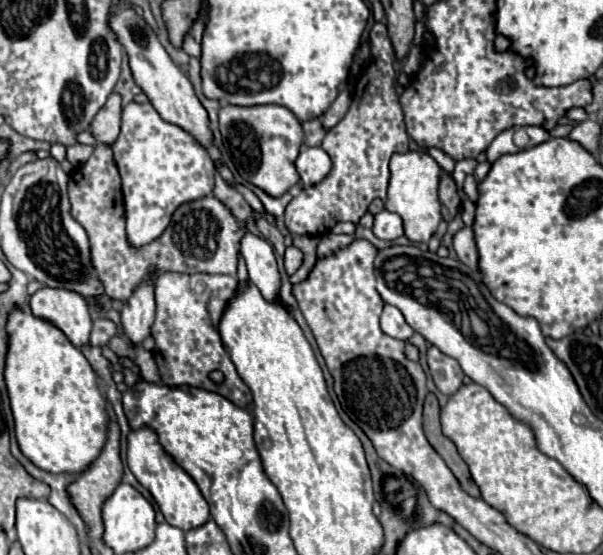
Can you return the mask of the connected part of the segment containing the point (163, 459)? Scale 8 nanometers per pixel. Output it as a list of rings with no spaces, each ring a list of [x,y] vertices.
[[[141,426],[137,430],[131,428],[131,432],[127,436],[127,464],[129,464],[129,470],[133,472],[133,476],[141,482],[141,486],[145,486],[151,492],[153,500],[157,502],[159,510],[163,512],[165,520],[171,526],[177,526],[177,528],[187,532],[187,530],[197,528],[197,526],[201,526],[209,520],[209,504],[205,502],[205,498],[199,492],[197,484],[163,450],[163,446],[157,440],[155,430],[151,430],[149,426]]]

